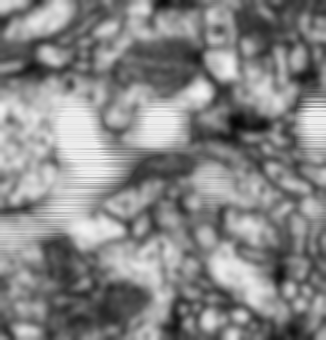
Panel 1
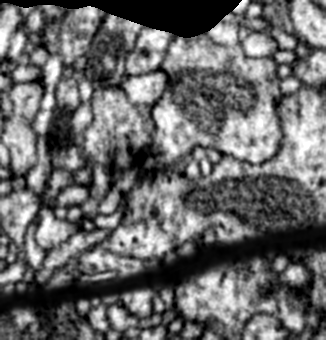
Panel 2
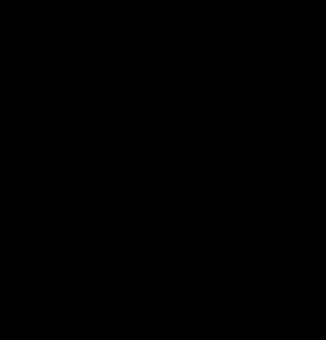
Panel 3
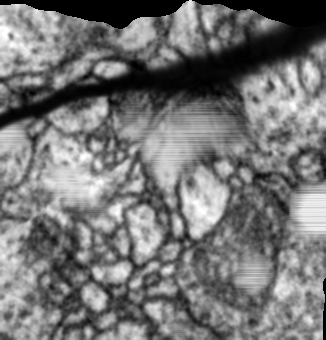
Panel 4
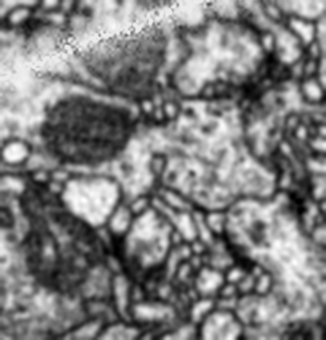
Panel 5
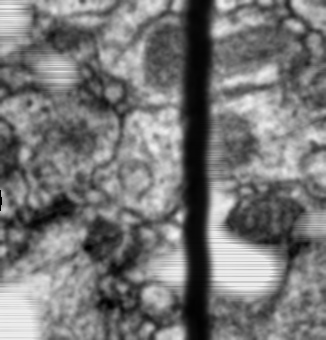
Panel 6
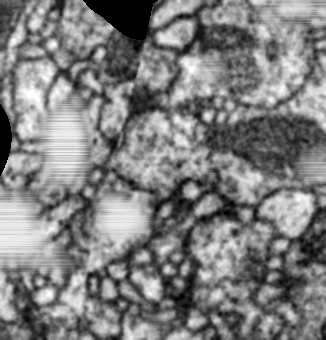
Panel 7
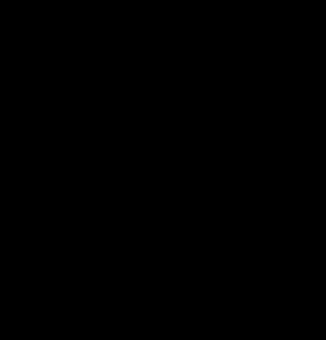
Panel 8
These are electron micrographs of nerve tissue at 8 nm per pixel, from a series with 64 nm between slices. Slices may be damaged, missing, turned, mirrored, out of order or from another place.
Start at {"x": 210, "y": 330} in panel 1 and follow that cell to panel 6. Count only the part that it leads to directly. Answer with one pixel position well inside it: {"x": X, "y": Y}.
{"x": 157, "y": 302}

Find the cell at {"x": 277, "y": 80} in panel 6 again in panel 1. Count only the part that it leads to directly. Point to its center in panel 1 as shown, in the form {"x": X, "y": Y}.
{"x": 154, "y": 66}

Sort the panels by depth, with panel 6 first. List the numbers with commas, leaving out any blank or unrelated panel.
6, 4, 5, 7, 2, 1

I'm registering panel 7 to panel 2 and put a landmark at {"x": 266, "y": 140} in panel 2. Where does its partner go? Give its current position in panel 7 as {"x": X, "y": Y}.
{"x": 283, "y": 85}

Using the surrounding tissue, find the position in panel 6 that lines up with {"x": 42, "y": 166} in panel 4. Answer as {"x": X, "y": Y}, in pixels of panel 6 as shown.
{"x": 133, "y": 142}

